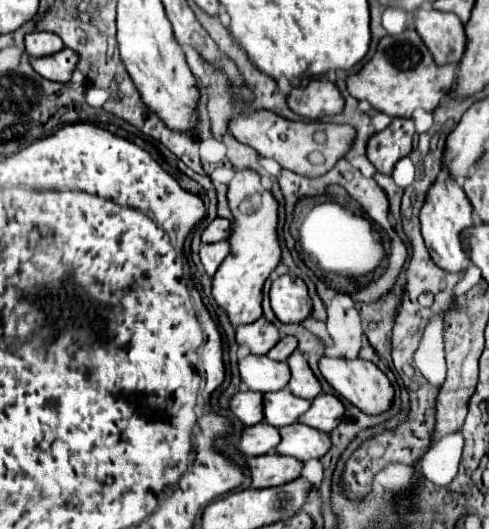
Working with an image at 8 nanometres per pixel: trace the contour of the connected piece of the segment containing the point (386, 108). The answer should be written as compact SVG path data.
M406 28L402 34L380 38L374 56L362 66L360 72L346 78L346 86L350 96L356 100L368 100L378 112L384 112L390 118L410 118L416 108L432 112L440 104L442 96L450 92L454 78L456 66L436 66L418 32L414 28Z

